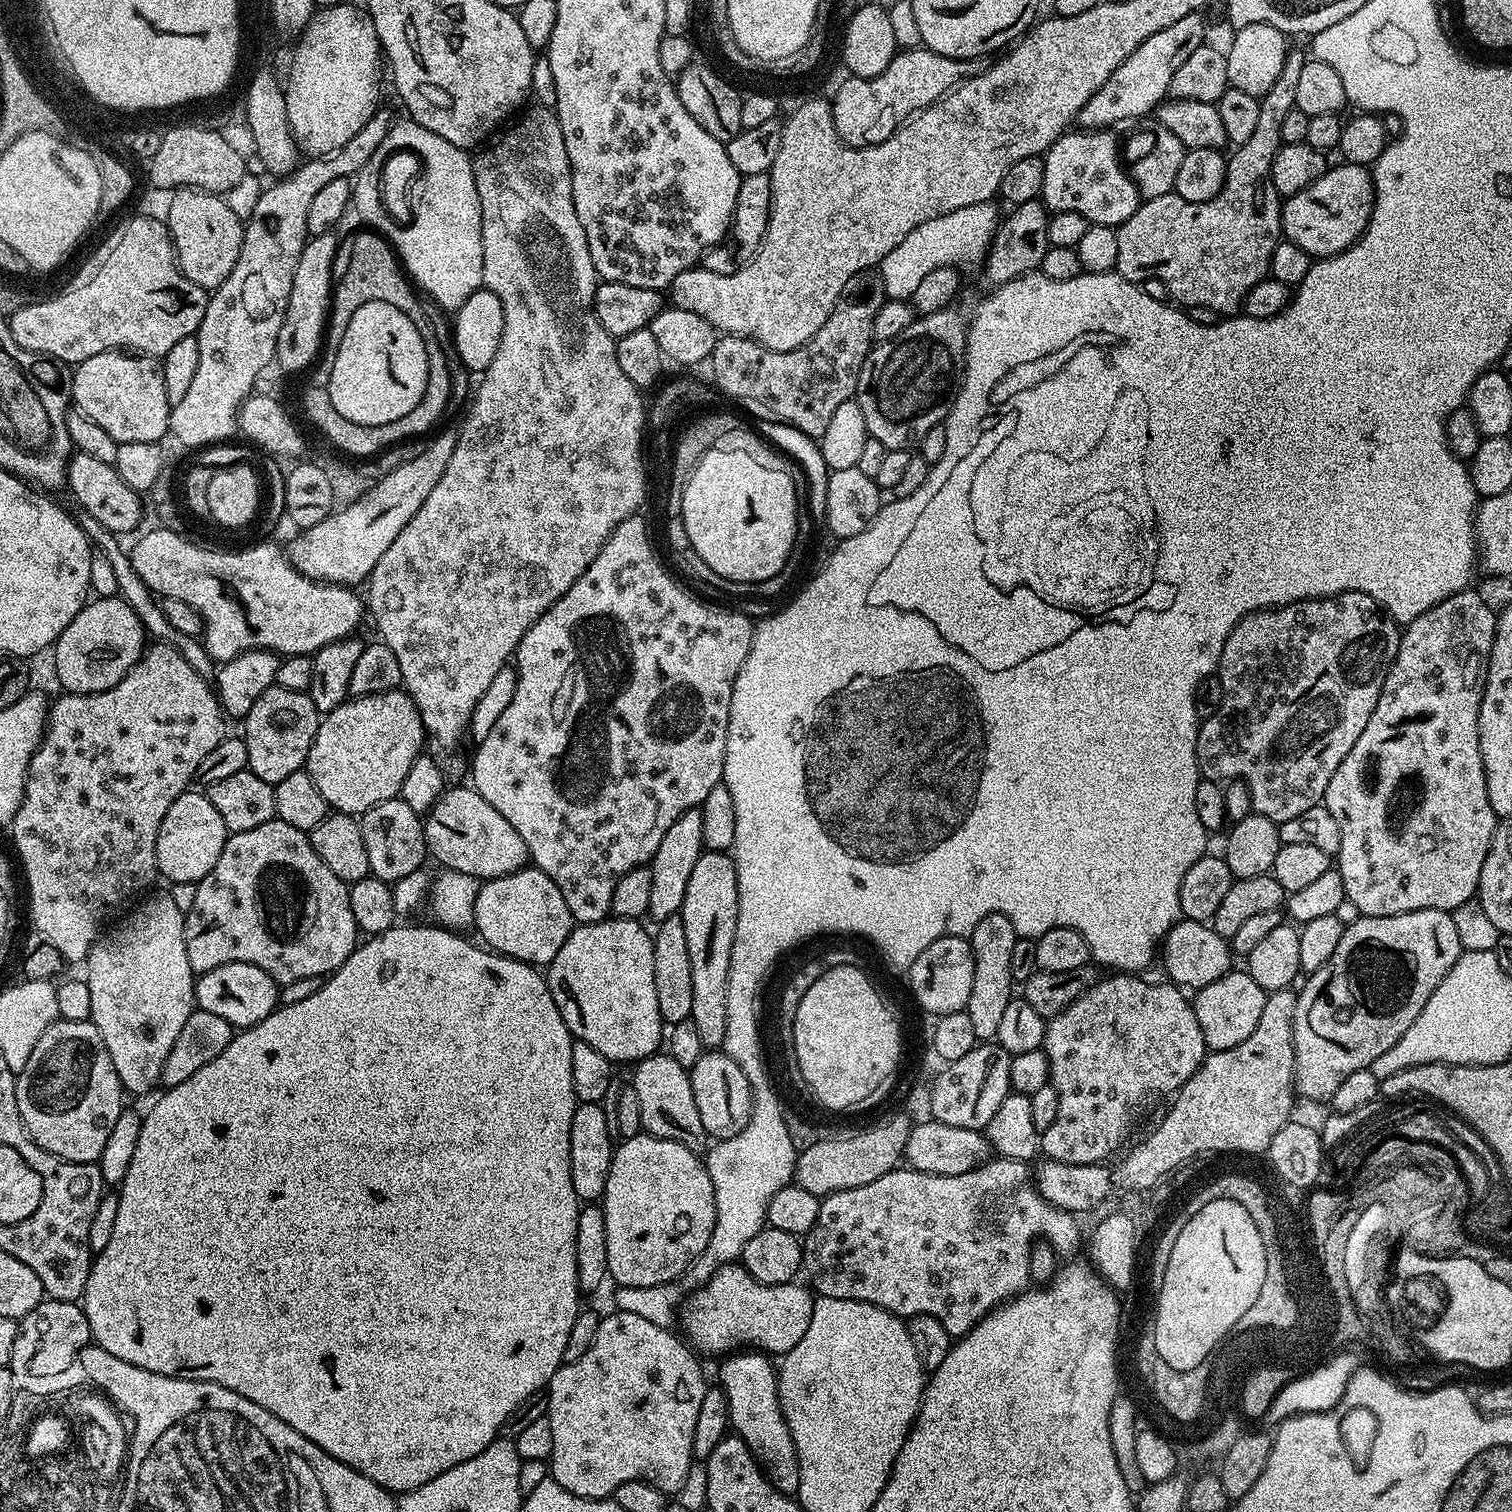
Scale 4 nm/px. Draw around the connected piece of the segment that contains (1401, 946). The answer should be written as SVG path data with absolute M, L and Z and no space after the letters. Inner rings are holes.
M1414 910L1393 916L1360 916L1356 918L1353 924L1349 923L1342 934L1342 942L1338 942L1334 954L1330 954L1330 962L1326 962L1326 966L1322 966L1318 971L1311 973L1305 979L1308 981L1304 985L1301 983L1298 988L1296 1010L1292 1013L1292 1053L1296 1059L1294 1069L1295 1091L1299 1095L1301 1092L1308 1100L1328 1102L1331 1101L1334 1090L1338 1090L1338 1086L1342 1086L1342 1081L1350 1078L1350 1074L1354 1074L1354 1070L1371 1068L1374 1058L1386 1054L1386 1050L1390 1050L1390 1046L1394 1046L1394 1042L1398 1042L1398 1038L1402 1038L1402 1034L1406 1034L1406 1030L1410 1030L1414 1018L1418 1018L1418 1014L1422 1014L1422 1006L1426 1006L1426 1002L1430 1002L1430 994L1434 994L1434 990L1438 990L1438 982L1442 982L1442 978L1446 978L1446 974L1450 974L1450 966L1454 966L1454 962L1458 962L1461 951L1458 929L1454 924L1452 912Z

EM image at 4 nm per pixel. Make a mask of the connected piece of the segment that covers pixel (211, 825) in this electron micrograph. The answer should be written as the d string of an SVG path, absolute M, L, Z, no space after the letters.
M203 791L183 792L170 810L166 810L162 826L158 826L157 873L172 884L199 884L210 870L214 870L214 862L218 862L229 835L226 822L222 822L222 814L218 814L214 802L210 802Z

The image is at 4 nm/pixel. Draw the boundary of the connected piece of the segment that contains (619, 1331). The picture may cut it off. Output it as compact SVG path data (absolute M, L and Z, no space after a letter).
M612 1310L609 1316L605 1315L598 1326L598 1334L594 1334L594 1342L578 1362L561 1364L560 1369L552 1375L546 1389L548 1397L547 1418L550 1422L550 1431L554 1433L554 1450L550 1461L550 1476L570 1494L590 1498L591 1500L607 1500L615 1493L622 1482L634 1482L635 1480L647 1480L648 1483L658 1486L666 1494L673 1494L688 1480L688 1475L692 1472L694 1461L692 1458L692 1443L694 1442L694 1426L698 1422L698 1410L702 1410L702 1398L706 1391L704 1384L704 1372L700 1369L700 1364L696 1361L697 1353L681 1337L675 1336L675 1331L654 1326L654 1322L646 1322L642 1314L630 1314Z

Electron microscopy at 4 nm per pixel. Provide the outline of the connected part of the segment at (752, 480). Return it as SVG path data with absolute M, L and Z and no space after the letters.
M732 452L726 462L720 462L716 458L703 460L700 463L700 472L695 478L693 486L686 488L684 504L679 514L679 517L685 522L686 534L689 535L689 546L694 556L701 559L710 570L714 570L714 573L735 583L756 583L762 582L764 579L774 578L776 574L787 566L787 559L790 558L791 548L795 546L796 527L798 526L797 490L798 484L795 479L788 484L780 484L780 476L764 476L764 472L760 468L748 468L748 460L736 460Z

